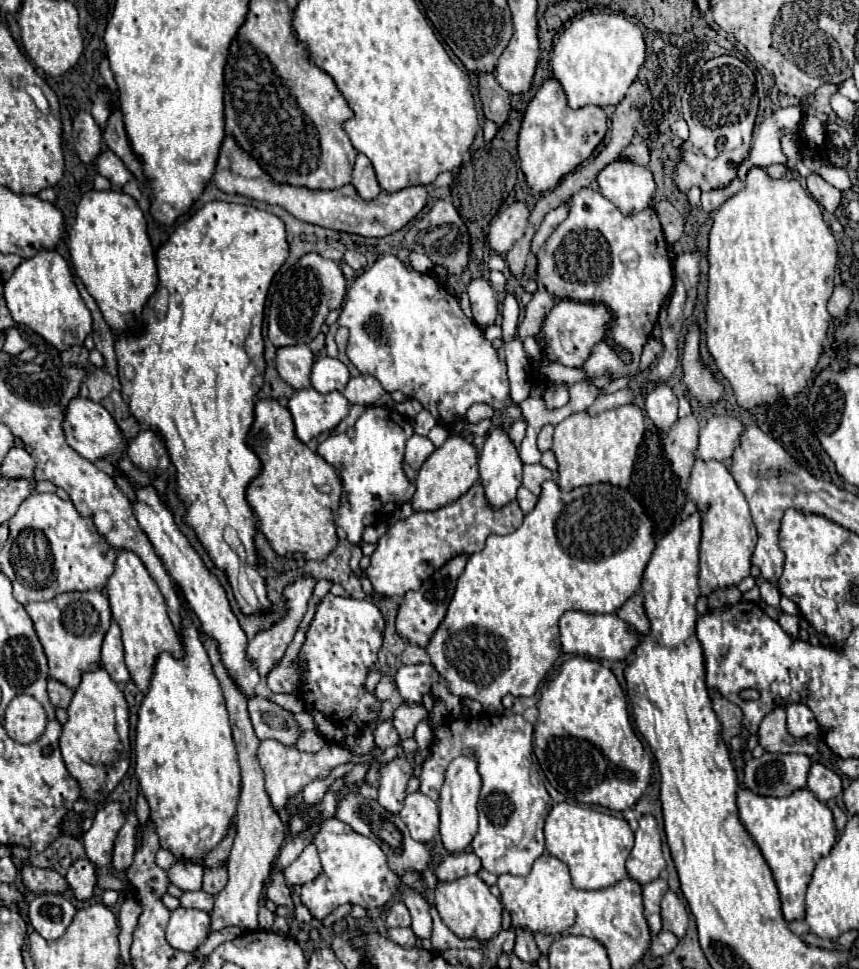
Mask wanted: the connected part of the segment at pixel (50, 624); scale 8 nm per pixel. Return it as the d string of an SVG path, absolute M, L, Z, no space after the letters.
M98 591L62 593L62 595L56 595L48 603L26 605L26 611L34 621L34 629L48 657L50 677L58 679L70 689L76 689L84 673L104 667L100 659L100 645L102 645L104 633L110 627L112 615L110 615L108 599L102 593Z

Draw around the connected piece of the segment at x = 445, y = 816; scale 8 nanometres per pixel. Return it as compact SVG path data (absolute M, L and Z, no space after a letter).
M466 753L456 757L446 773L444 773L444 785L440 791L440 837L444 847L450 853L462 851L472 837L476 835L478 829L478 811L476 811L476 803L478 803L478 795L480 795L480 775L476 769L476 757Z

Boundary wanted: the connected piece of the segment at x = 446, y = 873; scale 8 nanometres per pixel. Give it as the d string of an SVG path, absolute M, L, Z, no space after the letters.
M456 853L456 855L446 857L438 865L434 869L434 875L436 879L440 879L440 871L442 871L442 877L446 879L440 879L440 881L452 881L452 879L458 879L470 873L478 873L480 869L482 869L482 861L480 857L476 857L476 853Z

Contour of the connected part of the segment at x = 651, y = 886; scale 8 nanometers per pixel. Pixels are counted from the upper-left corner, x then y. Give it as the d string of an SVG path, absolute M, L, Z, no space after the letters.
M658 877L656 881L650 881L648 885L644 885L644 915L650 923L650 931L652 935L656 935L660 931L660 899L664 897L668 889L668 883L666 879Z

